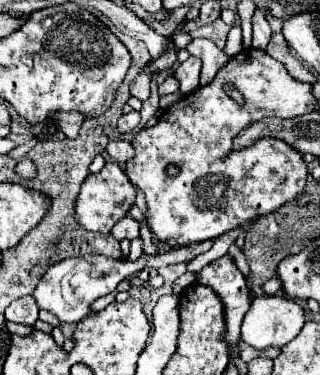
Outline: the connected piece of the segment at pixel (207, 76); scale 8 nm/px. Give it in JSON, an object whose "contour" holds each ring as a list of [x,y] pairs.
{"contour":[[[204,37],[192,39],[186,49],[190,51],[190,55],[202,59],[202,83],[210,83],[216,77],[216,73],[222,69],[222,65],[226,65],[228,61],[224,51],[220,51],[210,39]]]}

